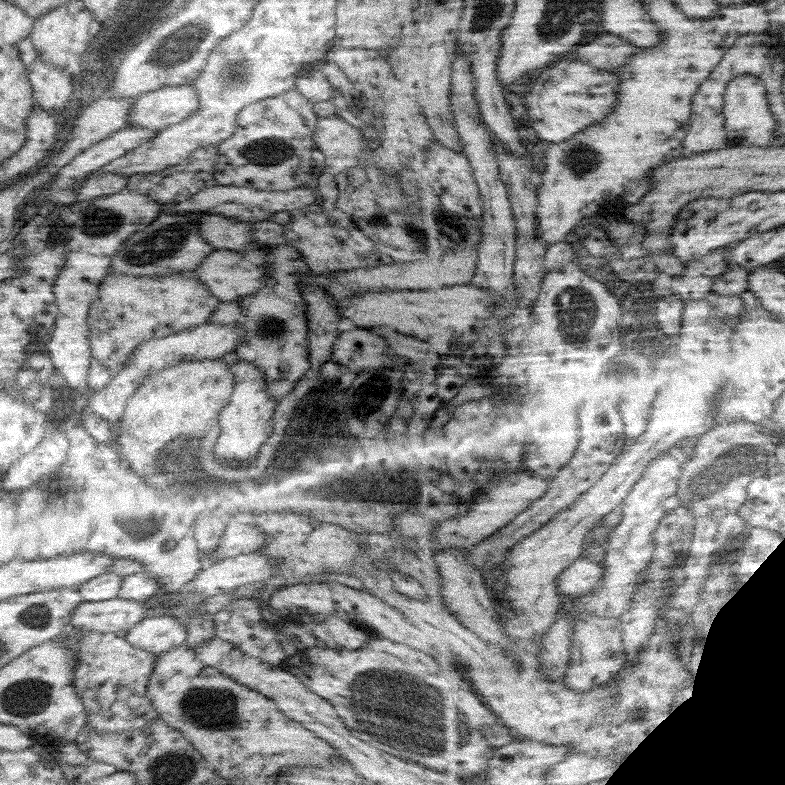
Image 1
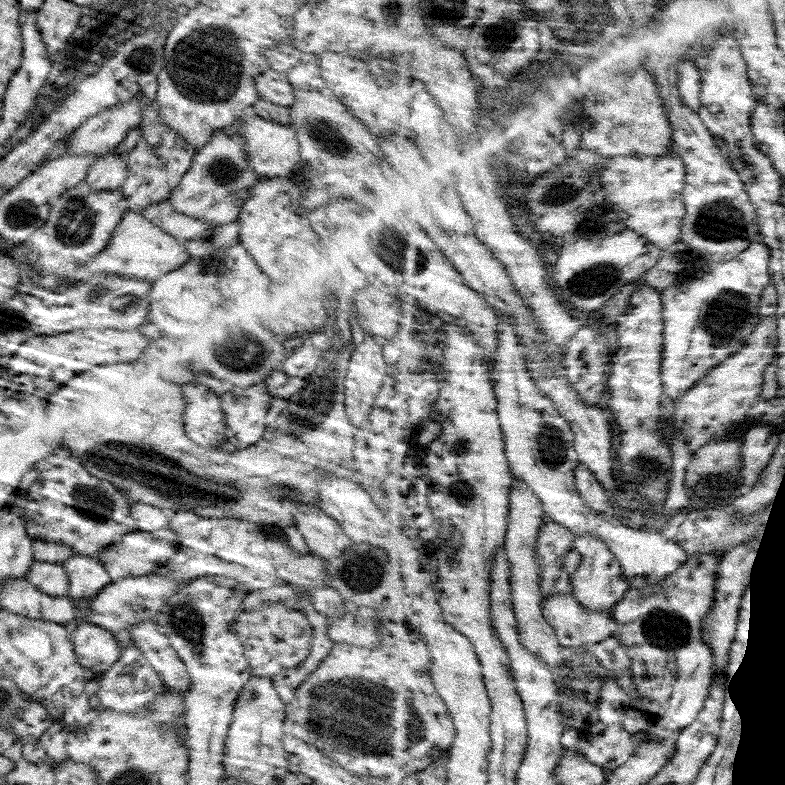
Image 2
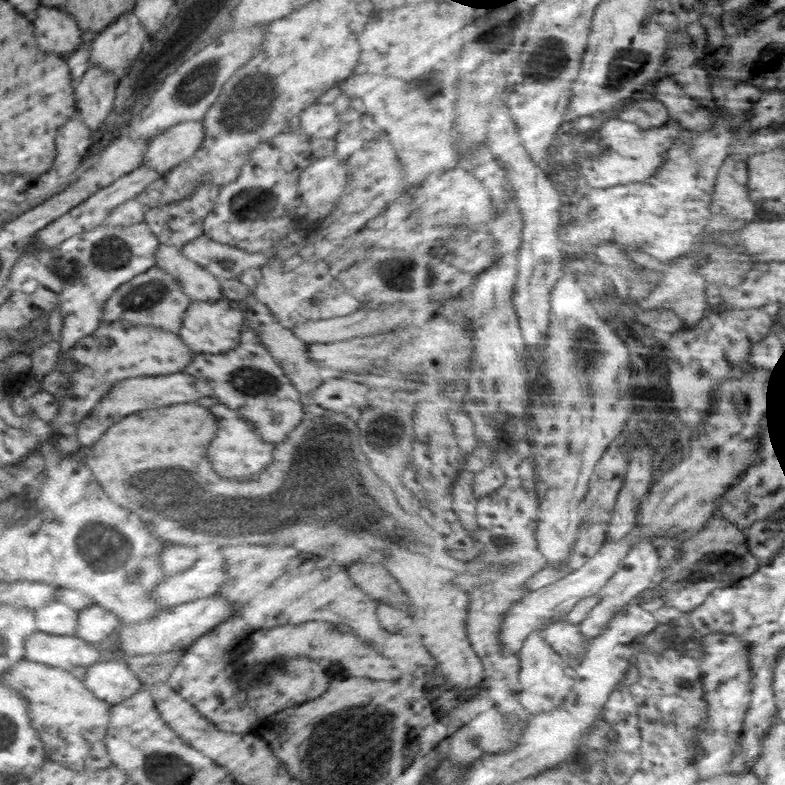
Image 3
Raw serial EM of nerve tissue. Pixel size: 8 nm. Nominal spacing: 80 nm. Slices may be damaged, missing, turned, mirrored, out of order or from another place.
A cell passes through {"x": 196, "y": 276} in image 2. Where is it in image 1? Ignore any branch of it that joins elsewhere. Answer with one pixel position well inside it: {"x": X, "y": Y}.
{"x": 230, "y": 275}

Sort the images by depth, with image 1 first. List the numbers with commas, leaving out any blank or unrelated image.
1, 3, 2

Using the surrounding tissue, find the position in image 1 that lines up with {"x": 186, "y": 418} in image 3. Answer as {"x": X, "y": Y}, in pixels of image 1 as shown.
{"x": 197, "y": 382}

